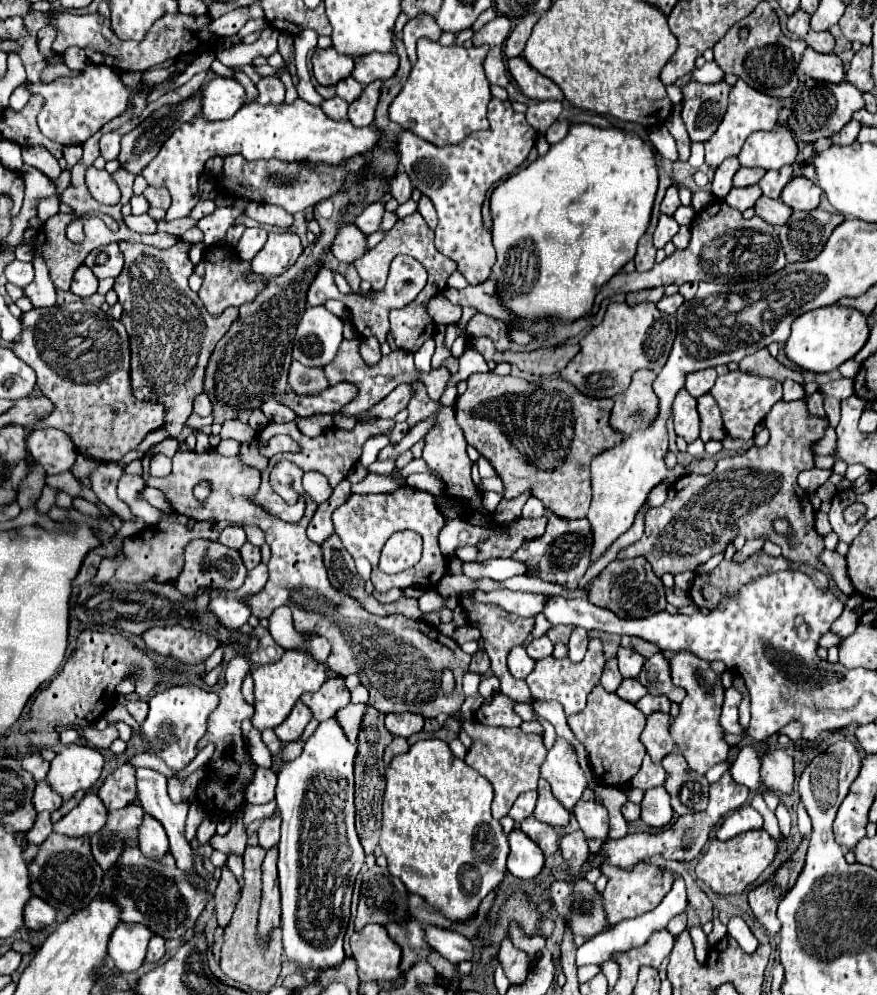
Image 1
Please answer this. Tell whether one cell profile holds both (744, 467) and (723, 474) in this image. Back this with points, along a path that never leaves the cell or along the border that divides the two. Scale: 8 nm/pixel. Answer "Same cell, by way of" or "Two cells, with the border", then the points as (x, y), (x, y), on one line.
Same cell, by way of (735, 474)

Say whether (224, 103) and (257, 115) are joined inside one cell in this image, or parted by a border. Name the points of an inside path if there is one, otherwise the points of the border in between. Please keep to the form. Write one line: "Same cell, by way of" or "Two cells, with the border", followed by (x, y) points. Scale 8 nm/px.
Two cells, with the border (201, 115), (206, 120), (227, 120), (232, 118), (240, 108), (247, 104)

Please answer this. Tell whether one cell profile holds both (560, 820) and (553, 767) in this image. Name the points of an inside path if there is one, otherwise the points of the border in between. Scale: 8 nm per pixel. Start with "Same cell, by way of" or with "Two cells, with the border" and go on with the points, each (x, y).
Two cells, with the border (540, 777), (548, 781), (552, 794), (558, 799), (558, 802), (566, 810), (572, 812)

